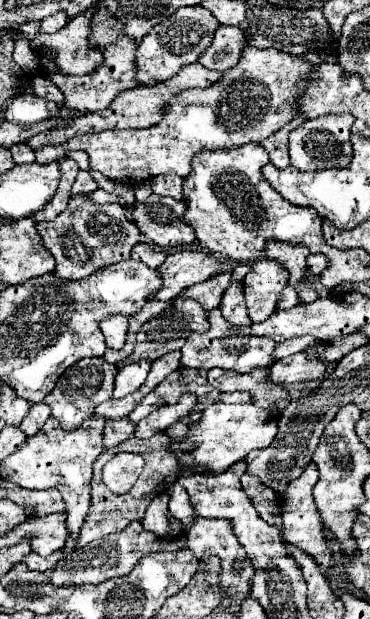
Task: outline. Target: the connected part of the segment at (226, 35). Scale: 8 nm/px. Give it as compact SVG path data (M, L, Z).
M220 26L214 34L212 46L206 50L206 54L200 56L200 64L210 70L224 72L232 66L236 66L236 60L240 60L242 48L246 46L246 36L232 28L232 26Z

